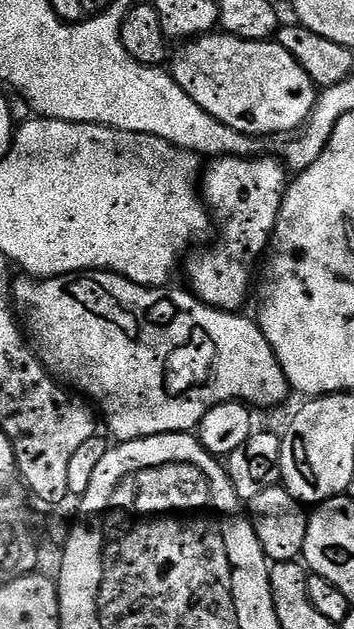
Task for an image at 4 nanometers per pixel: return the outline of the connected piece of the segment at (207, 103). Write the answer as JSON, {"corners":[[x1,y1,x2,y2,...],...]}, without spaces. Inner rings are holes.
{"corners":[[208,32,174,51,169,73,213,120,242,134,287,134,298,131,313,112,315,81,278,40,254,42,222,32]]}

